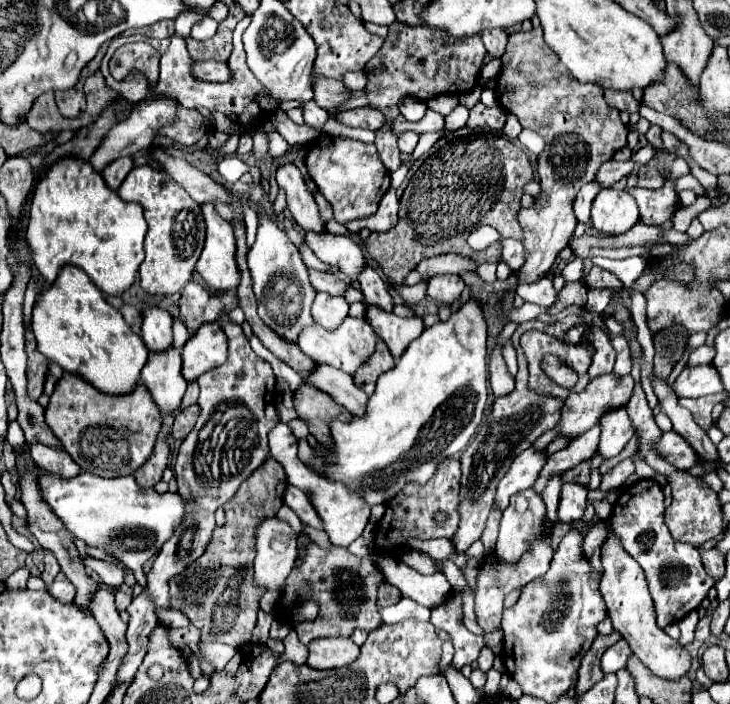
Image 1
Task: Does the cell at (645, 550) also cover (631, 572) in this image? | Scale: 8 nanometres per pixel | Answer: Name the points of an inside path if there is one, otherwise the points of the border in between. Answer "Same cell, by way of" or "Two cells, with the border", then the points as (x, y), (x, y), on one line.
Two cells, with the border (611, 531), (615, 533), (617, 539), (621, 542), (623, 549), (641, 566), (654, 603), (657, 625), (660, 628), (664, 628)

